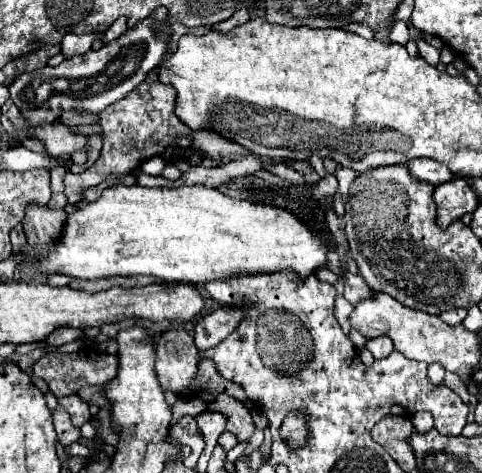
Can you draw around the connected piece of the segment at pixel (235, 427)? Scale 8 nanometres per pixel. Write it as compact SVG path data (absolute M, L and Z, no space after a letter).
M219 394L207 409L219 411L227 417L226 430L233 433L238 442L248 441L256 429L250 411L232 396Z

